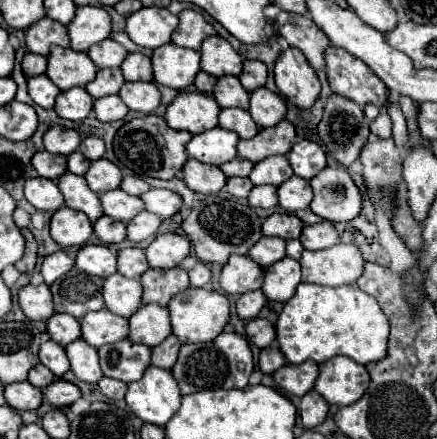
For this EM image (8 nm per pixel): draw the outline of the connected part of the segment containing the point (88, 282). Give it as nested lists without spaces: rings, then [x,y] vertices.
[[[77,268],[69,270],[51,284],[55,312],[67,312],[73,318],[81,320],[93,308],[103,308],[101,288],[103,288],[101,278],[87,276]]]

